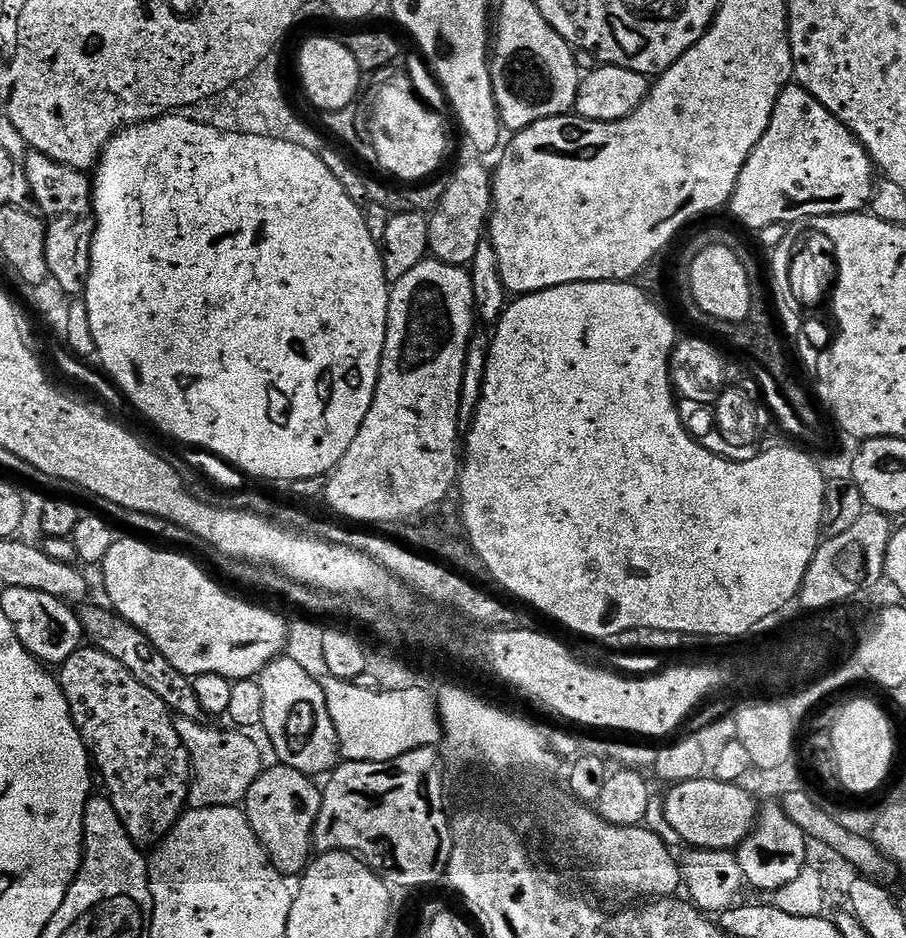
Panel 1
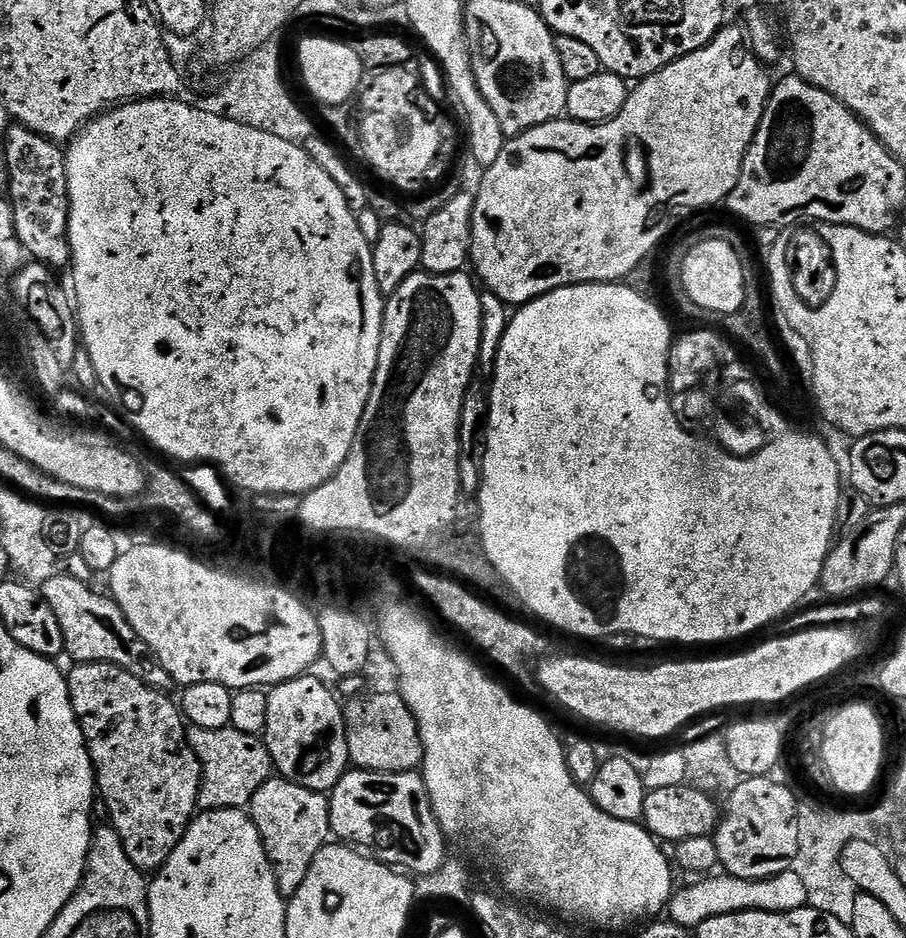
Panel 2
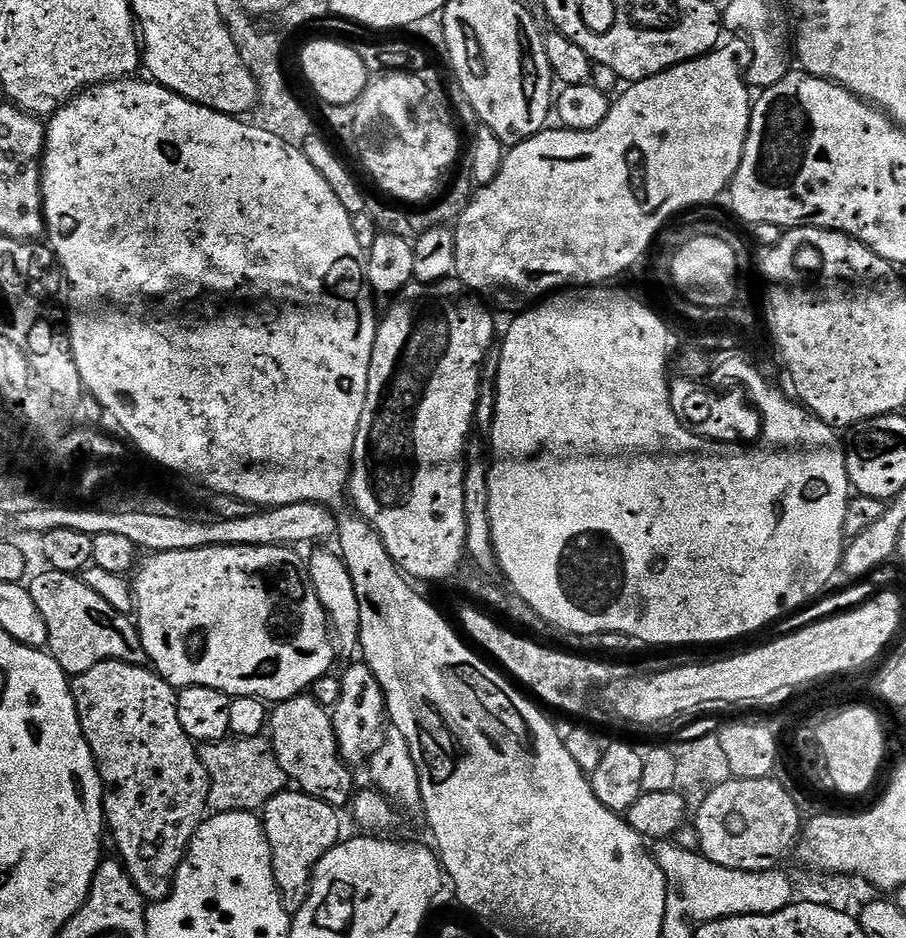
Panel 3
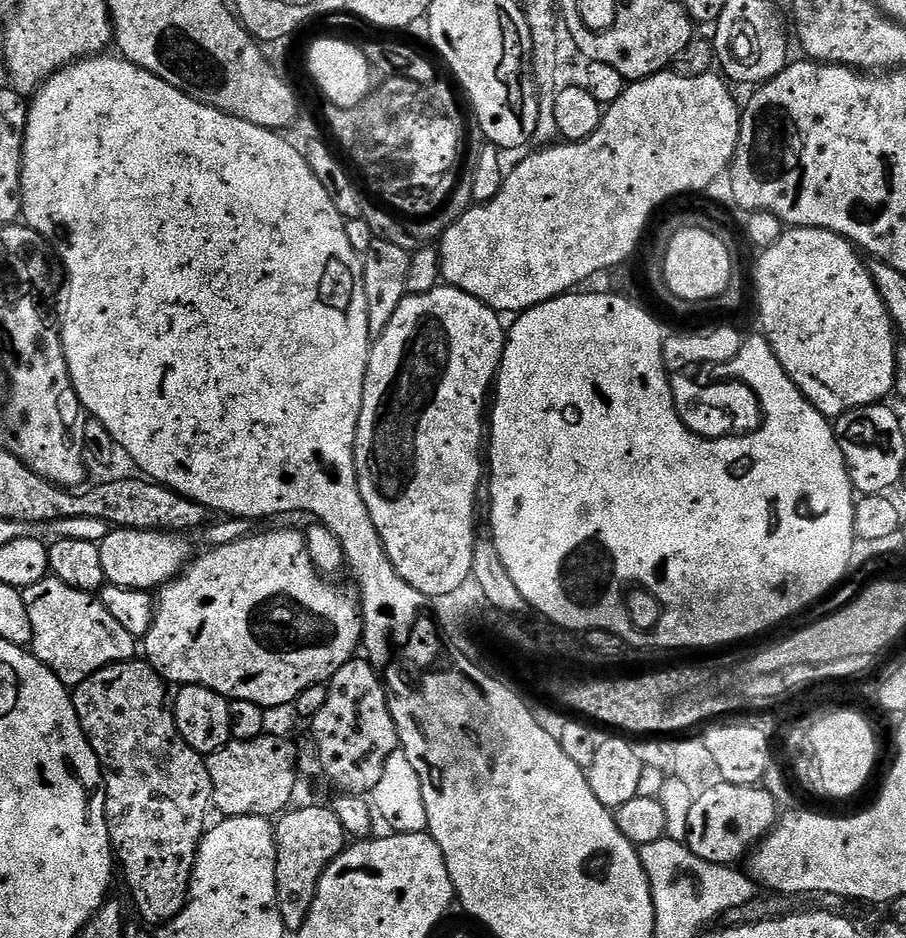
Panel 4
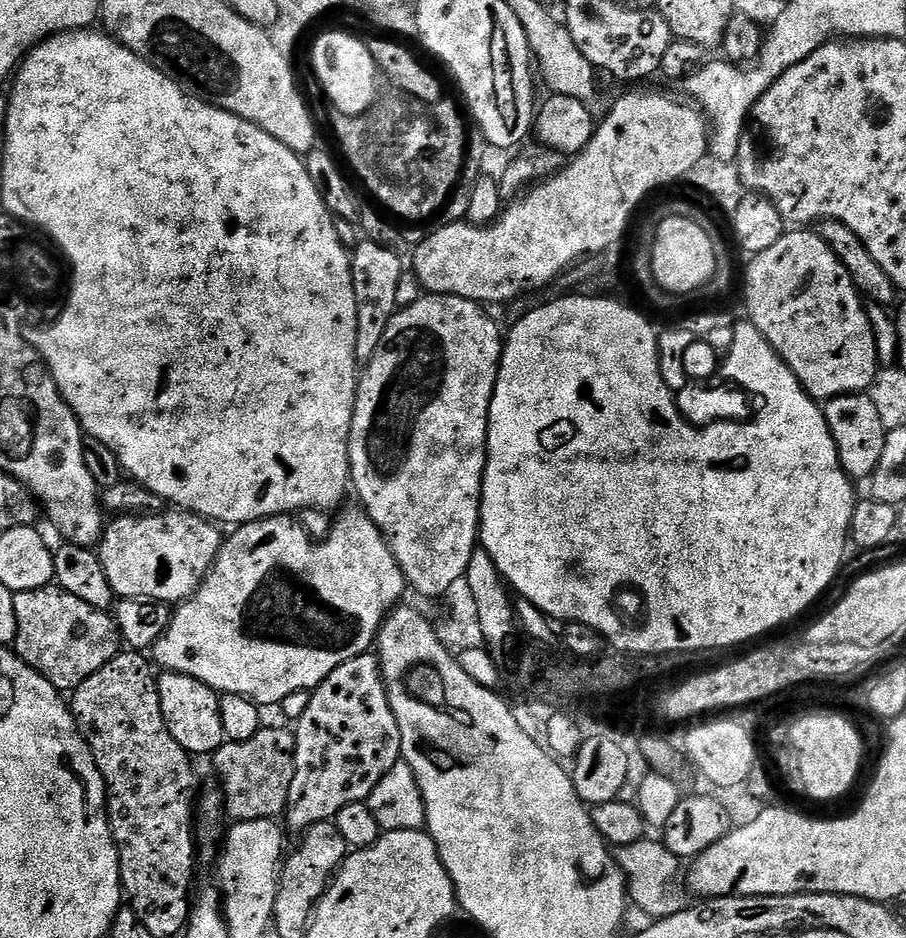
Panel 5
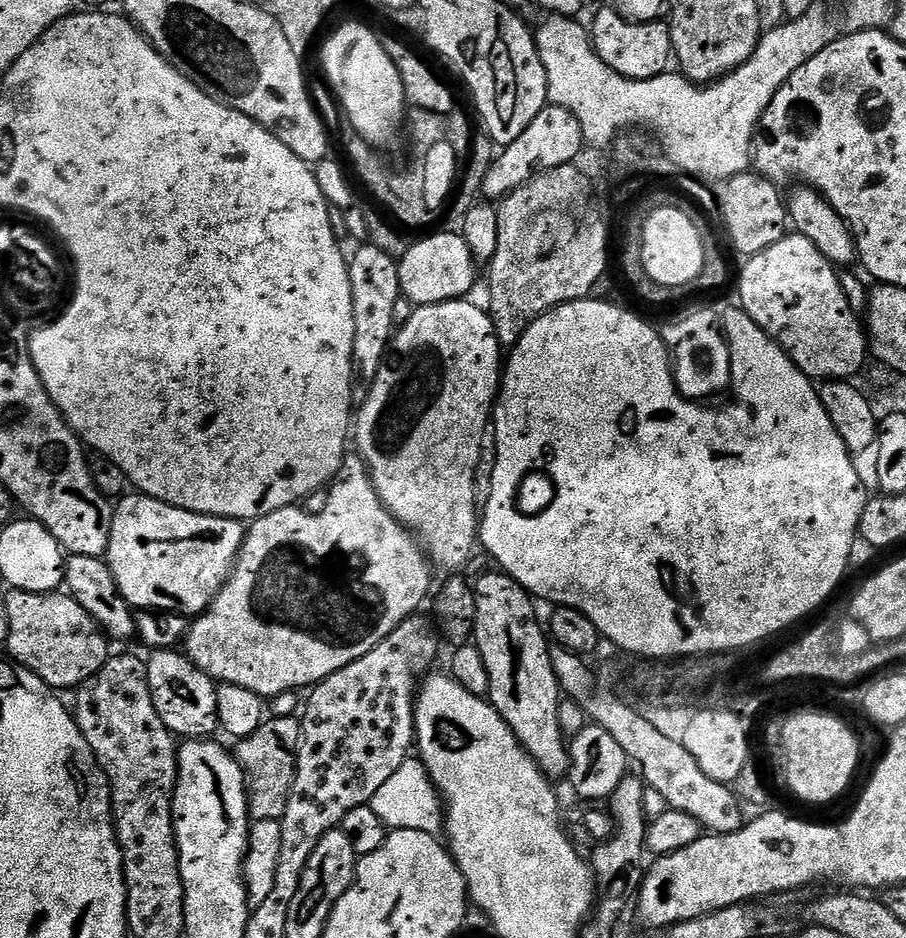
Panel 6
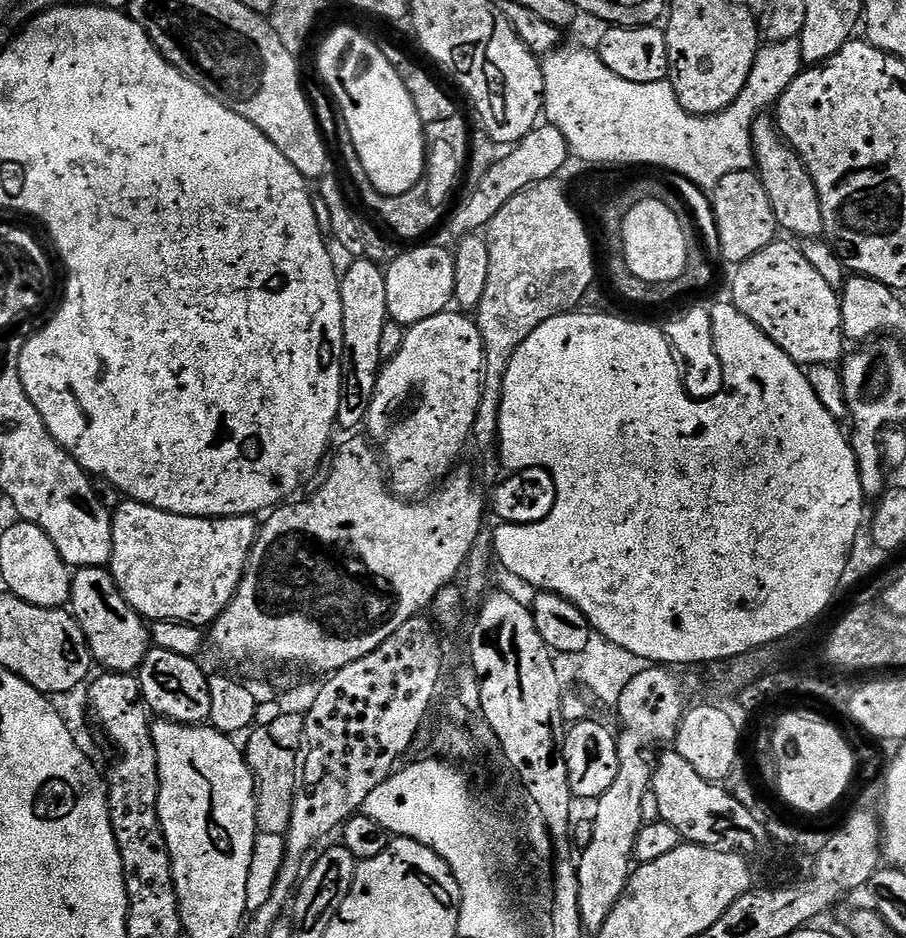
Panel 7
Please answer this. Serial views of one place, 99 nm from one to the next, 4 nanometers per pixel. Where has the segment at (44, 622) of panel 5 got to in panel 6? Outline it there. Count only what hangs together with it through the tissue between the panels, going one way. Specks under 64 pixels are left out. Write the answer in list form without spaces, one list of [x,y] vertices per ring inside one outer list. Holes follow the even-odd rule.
[[[5,591],[8,619],[7,655],[19,667],[29,668],[53,690],[79,689],[110,659],[110,640],[72,595],[55,592]]]

